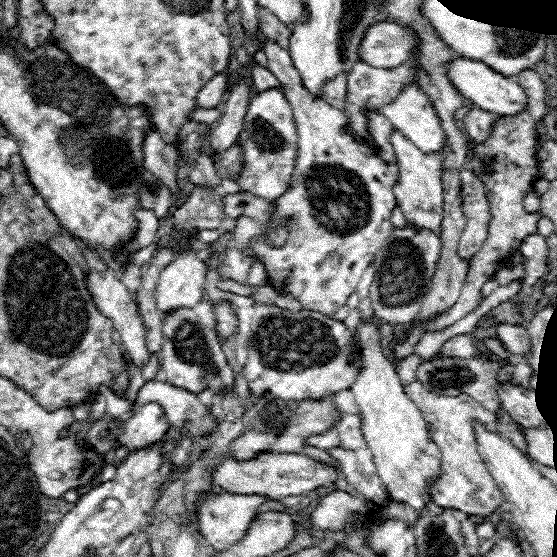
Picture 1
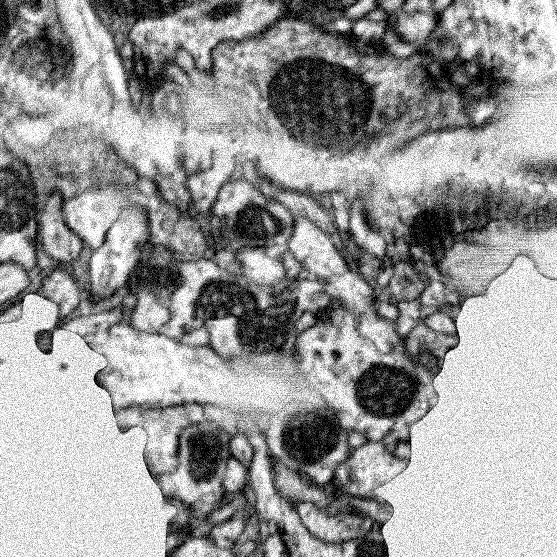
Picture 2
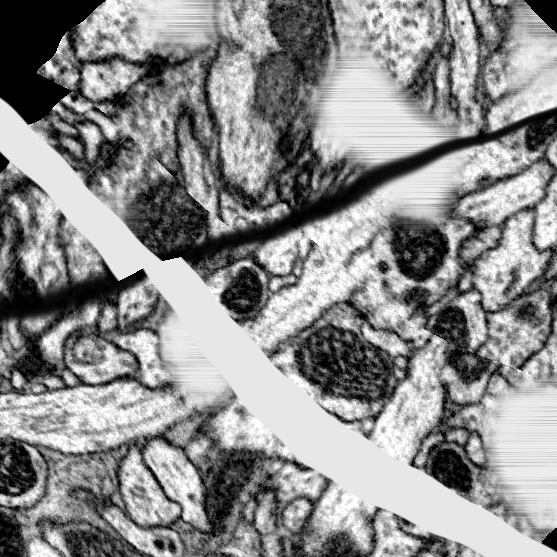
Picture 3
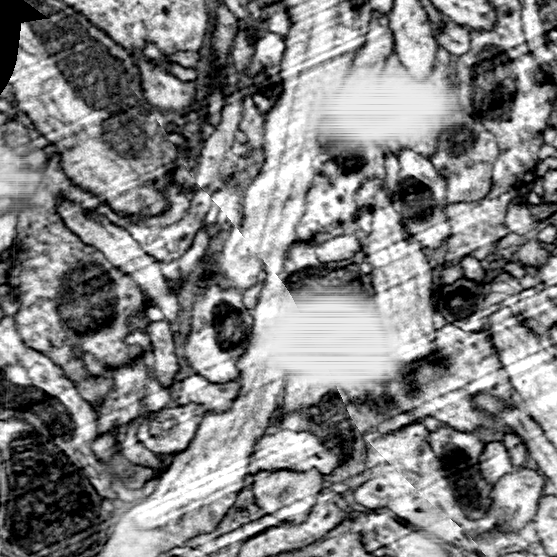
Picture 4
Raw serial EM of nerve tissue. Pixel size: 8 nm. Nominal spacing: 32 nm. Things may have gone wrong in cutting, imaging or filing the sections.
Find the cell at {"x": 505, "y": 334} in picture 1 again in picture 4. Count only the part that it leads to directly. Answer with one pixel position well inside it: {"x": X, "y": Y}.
{"x": 531, "y": 255}

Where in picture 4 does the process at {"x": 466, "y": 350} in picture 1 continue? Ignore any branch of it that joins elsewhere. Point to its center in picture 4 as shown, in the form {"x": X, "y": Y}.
{"x": 472, "y": 268}

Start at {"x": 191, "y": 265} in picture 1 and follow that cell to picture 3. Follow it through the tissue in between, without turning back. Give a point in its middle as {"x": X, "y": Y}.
{"x": 291, "y": 241}

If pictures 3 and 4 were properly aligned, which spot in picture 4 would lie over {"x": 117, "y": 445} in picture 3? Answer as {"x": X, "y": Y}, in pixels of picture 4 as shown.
{"x": 242, "y": 480}

